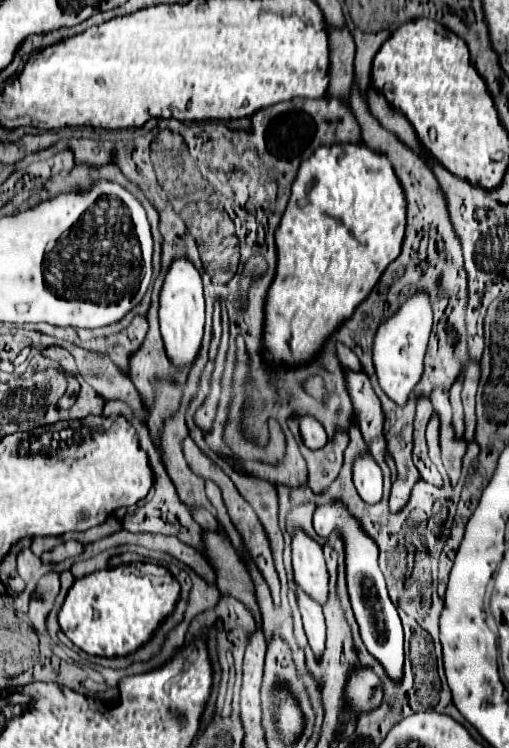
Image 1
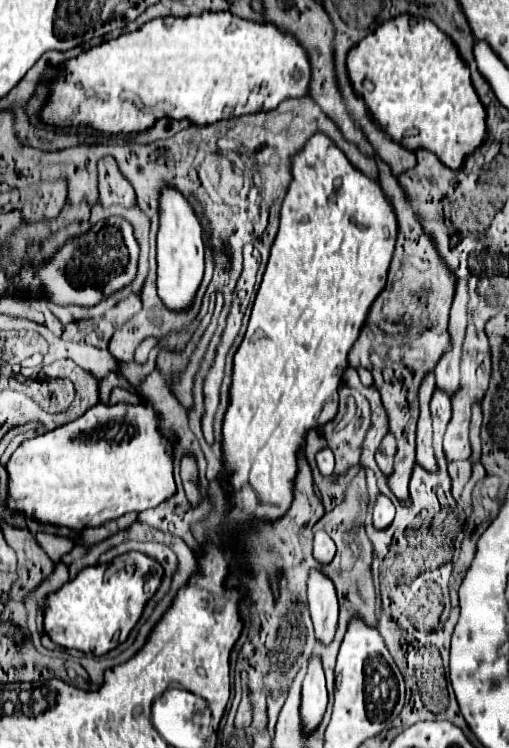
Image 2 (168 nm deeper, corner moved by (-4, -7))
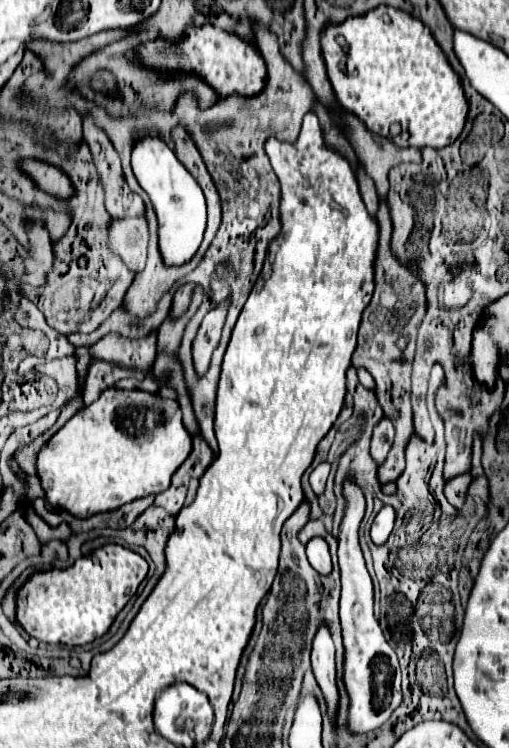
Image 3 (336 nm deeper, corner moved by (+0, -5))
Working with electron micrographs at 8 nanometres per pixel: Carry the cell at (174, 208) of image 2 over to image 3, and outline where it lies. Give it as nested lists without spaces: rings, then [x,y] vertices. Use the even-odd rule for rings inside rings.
[[[151,137],[135,143],[131,165],[139,185],[149,195],[159,221],[157,233],[159,233],[159,251],[163,263],[167,267],[181,267],[189,263],[201,247],[205,225],[207,225],[205,195],[201,187],[191,177],[191,173],[181,165],[175,153],[169,147],[165,147],[161,139]]]

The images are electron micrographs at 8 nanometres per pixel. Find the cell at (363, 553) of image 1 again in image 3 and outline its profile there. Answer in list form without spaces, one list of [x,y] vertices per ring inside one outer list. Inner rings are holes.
[[[315,537],[307,543],[307,559],[313,565],[315,571],[321,575],[329,575],[331,571],[331,555],[329,555],[329,545],[325,539]]]

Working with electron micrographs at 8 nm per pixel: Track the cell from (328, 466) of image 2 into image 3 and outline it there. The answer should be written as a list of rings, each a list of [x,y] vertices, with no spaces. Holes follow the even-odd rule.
[[[323,461],[323,463],[319,463],[319,465],[313,469],[309,481],[311,481],[311,487],[313,487],[313,491],[315,491],[317,495],[323,493],[325,481],[327,481],[327,477],[329,477],[329,471],[331,471],[331,463],[329,463],[329,461]]]

